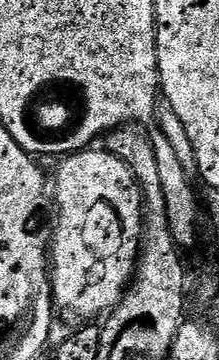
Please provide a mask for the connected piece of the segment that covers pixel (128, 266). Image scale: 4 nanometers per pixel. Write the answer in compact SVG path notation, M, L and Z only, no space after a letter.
M81 148L67 156L59 159L60 167L56 170L56 178L54 174L54 202L60 206L60 219L55 219L54 233L52 235L52 245L50 247L50 269L52 271L52 297L55 305L60 306L64 310L69 310L72 314L77 314L80 320L92 320L95 314L103 315L105 312L111 311L118 305L120 298L124 295L124 291L128 289L129 282L132 281L132 275L136 273L136 259L142 245L142 231L144 228L144 200L140 192L140 183L137 181L128 163L120 157L119 154L113 153L107 148Z

